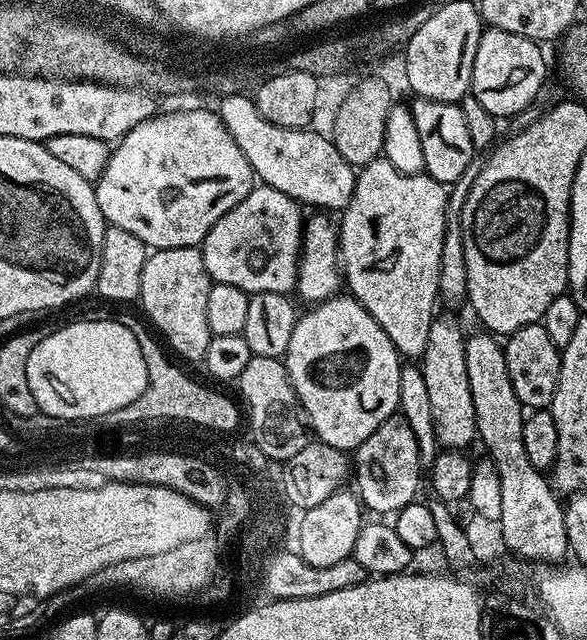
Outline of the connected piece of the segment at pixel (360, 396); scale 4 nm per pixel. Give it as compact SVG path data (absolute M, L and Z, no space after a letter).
M336 295L328 301L310 306L308 313L298 314L293 336L289 339L285 364L289 379L297 391L297 399L303 407L310 432L318 440L344 451L359 448L385 419L396 416L399 407L401 383L401 358L393 347L389 335L381 331L377 319L365 311L360 301L350 295Z

